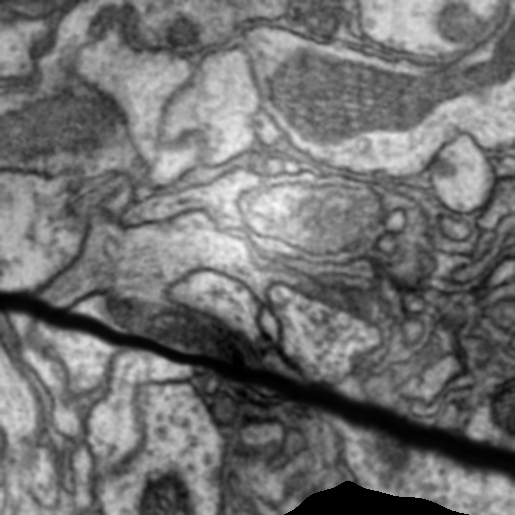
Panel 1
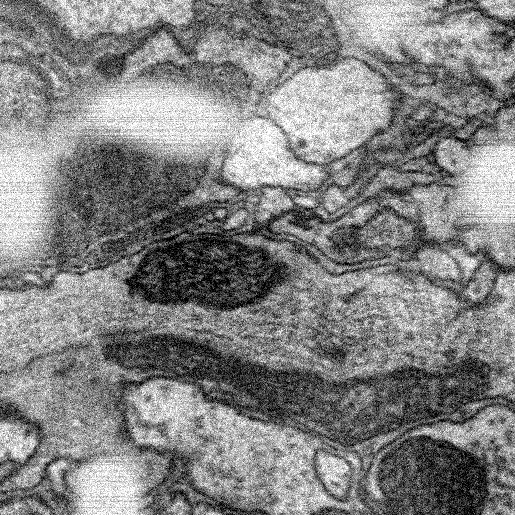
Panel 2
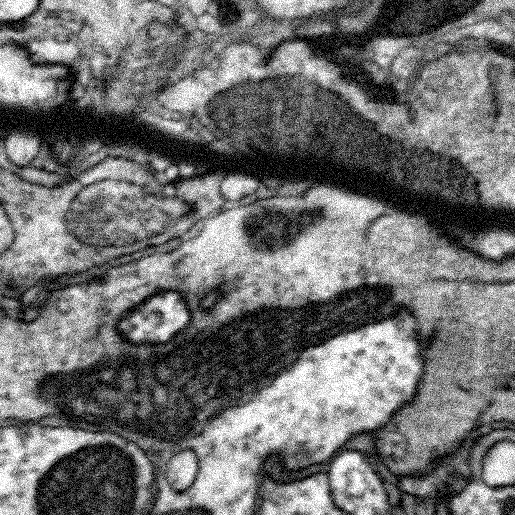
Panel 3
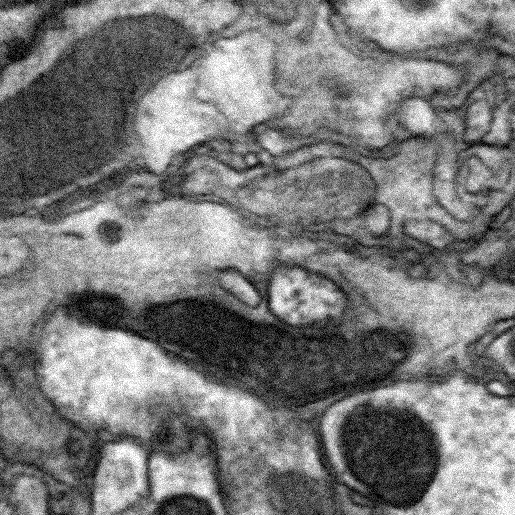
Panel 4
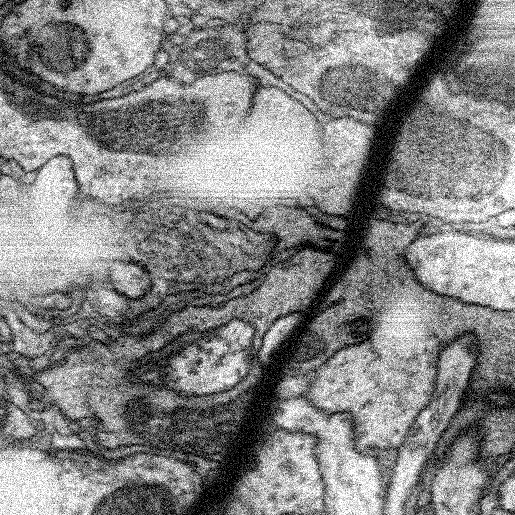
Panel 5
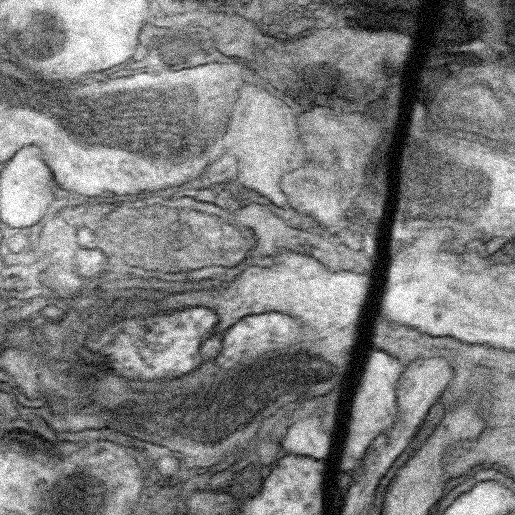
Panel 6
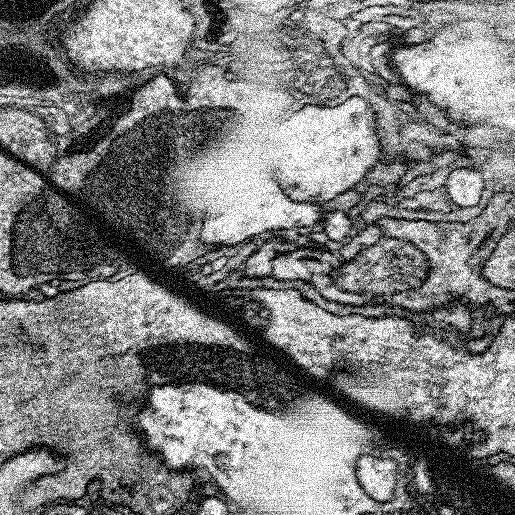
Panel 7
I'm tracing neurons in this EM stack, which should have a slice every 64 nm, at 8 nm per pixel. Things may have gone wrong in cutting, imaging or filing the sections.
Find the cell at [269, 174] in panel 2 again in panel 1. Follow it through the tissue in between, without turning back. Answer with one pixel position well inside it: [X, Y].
[143, 84]

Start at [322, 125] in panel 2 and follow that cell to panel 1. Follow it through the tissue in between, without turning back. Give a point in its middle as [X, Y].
[222, 104]

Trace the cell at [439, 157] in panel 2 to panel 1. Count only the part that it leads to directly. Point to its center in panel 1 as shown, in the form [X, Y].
[464, 180]

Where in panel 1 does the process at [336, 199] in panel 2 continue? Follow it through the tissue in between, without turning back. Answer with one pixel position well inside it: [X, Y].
[266, 131]

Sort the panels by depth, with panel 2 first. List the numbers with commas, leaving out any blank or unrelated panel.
2, 7, 3, 4, 5, 6, 1

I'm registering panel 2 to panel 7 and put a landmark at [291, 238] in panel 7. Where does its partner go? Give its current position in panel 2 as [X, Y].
[285, 199]

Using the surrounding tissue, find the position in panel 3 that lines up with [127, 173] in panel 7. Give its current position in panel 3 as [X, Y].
[327, 132]

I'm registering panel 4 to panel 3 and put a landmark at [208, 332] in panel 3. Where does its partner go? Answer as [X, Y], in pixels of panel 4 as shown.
[252, 318]

